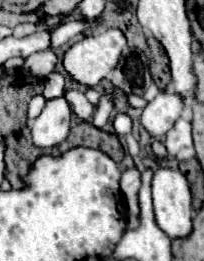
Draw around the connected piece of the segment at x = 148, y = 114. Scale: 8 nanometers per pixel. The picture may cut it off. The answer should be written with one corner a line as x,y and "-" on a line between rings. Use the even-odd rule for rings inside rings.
165,90
159,92
159,96
155,100
151,100
147,104
147,108
143,110
141,116
141,126
153,136
153,138
163,138
175,124
175,120
181,116
183,112
183,100

